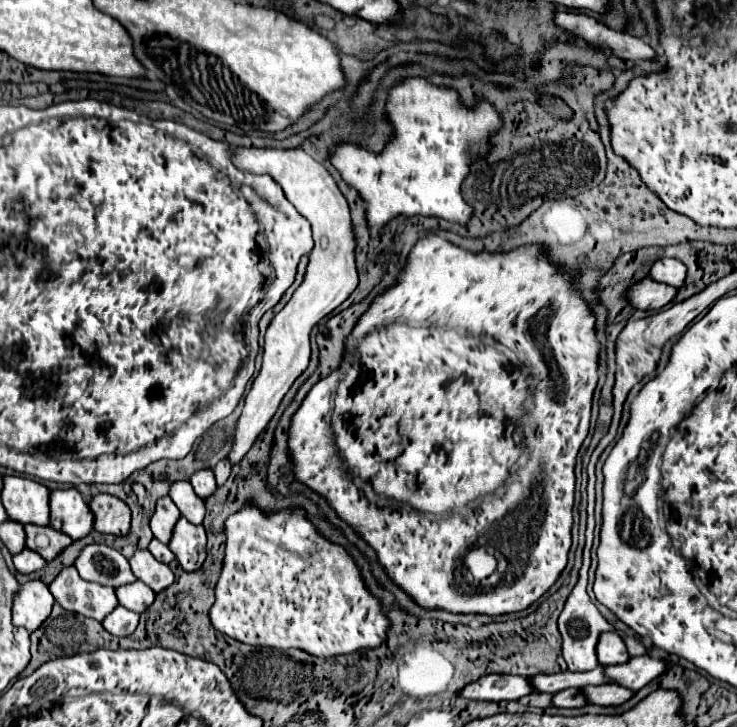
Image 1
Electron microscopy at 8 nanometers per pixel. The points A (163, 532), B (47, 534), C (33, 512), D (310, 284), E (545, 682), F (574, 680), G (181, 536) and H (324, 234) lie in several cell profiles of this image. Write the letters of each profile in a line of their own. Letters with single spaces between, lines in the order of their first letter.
A
B
C
D H
E F
G

